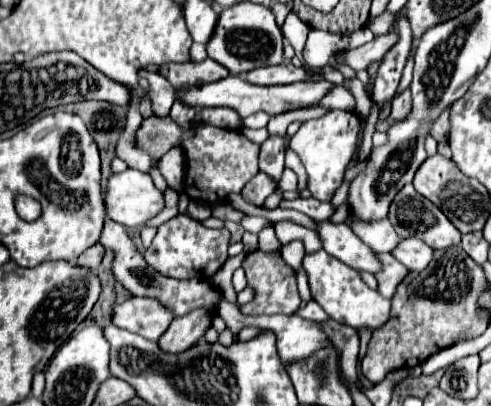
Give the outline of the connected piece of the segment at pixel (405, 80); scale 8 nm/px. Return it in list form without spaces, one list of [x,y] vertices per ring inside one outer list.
[[[413,41],[413,48],[412,52],[410,53],[410,58],[403,70],[402,76],[400,78],[400,86],[398,86],[398,90],[396,90],[396,94],[394,94],[394,98],[402,92],[402,90],[406,90],[408,88],[413,75],[413,67],[414,67],[414,56],[415,56],[415,48],[416,48],[417,41]]]

